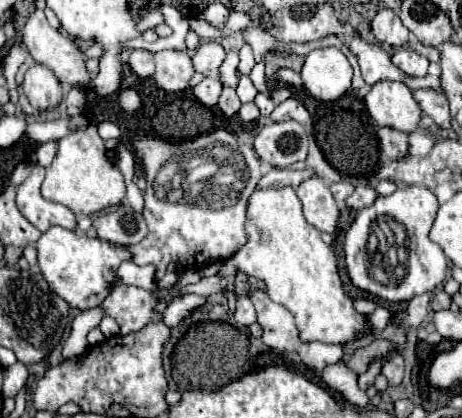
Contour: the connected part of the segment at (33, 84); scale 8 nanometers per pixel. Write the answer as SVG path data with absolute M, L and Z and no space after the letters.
M37 63L25 73L23 91L31 107L39 111L55 109L63 99L63 89L57 77L51 73L51 69Z

